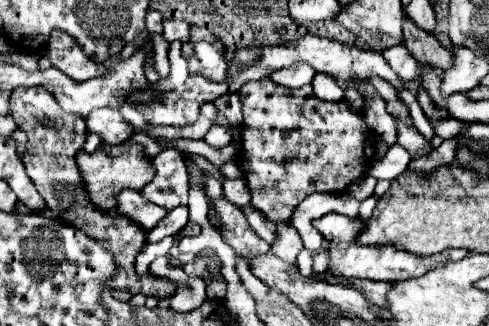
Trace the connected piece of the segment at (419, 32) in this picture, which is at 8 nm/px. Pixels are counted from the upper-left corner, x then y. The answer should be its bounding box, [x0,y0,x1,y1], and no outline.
[402,16,454,70]

